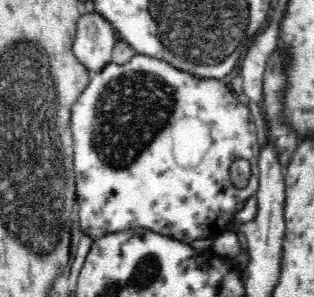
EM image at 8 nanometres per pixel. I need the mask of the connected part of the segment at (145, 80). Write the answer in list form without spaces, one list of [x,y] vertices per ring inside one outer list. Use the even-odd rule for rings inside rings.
[[[135,55],[127,64],[115,64],[113,61],[105,65],[100,71],[91,76],[89,84],[79,96],[76,104],[70,111],[71,131],[73,132],[73,150],[75,150],[74,164],[76,176],[77,202],[79,202],[79,218],[81,235],[95,238],[122,232],[131,228],[145,228],[163,236],[173,237],[185,244],[191,244],[197,238],[213,238],[220,236],[228,230],[233,223],[233,214],[237,212],[237,204],[246,202],[254,197],[258,189],[260,158],[259,144],[257,143],[257,126],[250,114],[248,106],[239,101],[230,85],[222,79],[206,79],[175,68],[163,59],[147,55]],[[242,158],[251,163],[251,175],[244,188],[237,188],[231,181],[229,168],[231,164]]]

